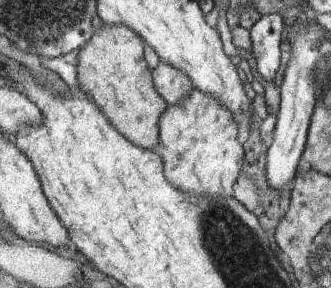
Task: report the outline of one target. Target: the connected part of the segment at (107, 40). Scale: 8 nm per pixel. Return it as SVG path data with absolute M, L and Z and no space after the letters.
M103 24L79 52L78 83L84 92L103 109L111 121L128 140L142 148L161 147L160 120L169 104L155 86L155 77L144 60L146 42L138 32L126 24Z

